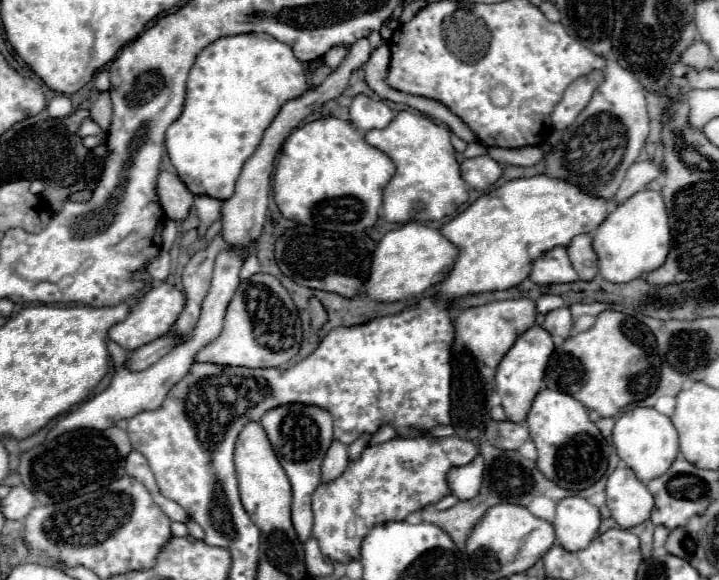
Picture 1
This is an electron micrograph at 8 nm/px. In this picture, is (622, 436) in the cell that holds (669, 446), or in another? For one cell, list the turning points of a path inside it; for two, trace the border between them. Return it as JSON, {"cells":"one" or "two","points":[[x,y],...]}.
{"cells":"one","points":[[657,450],[640,439]]}

